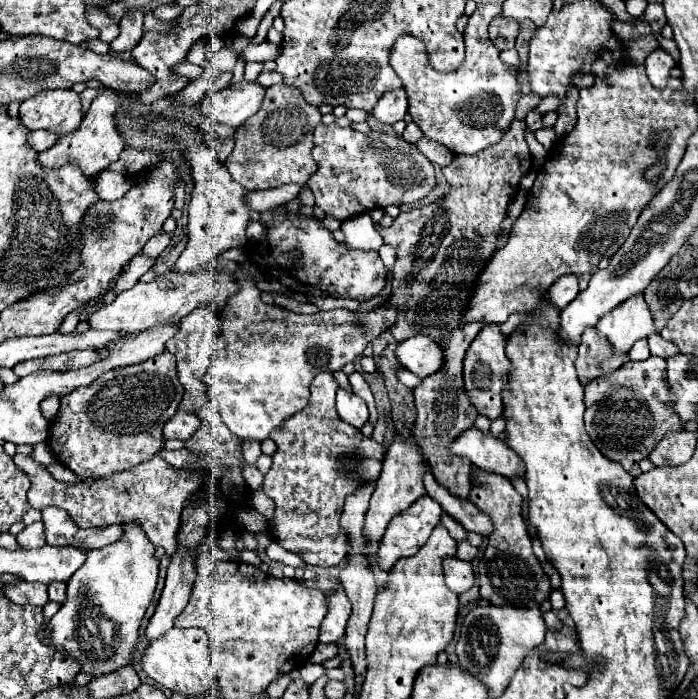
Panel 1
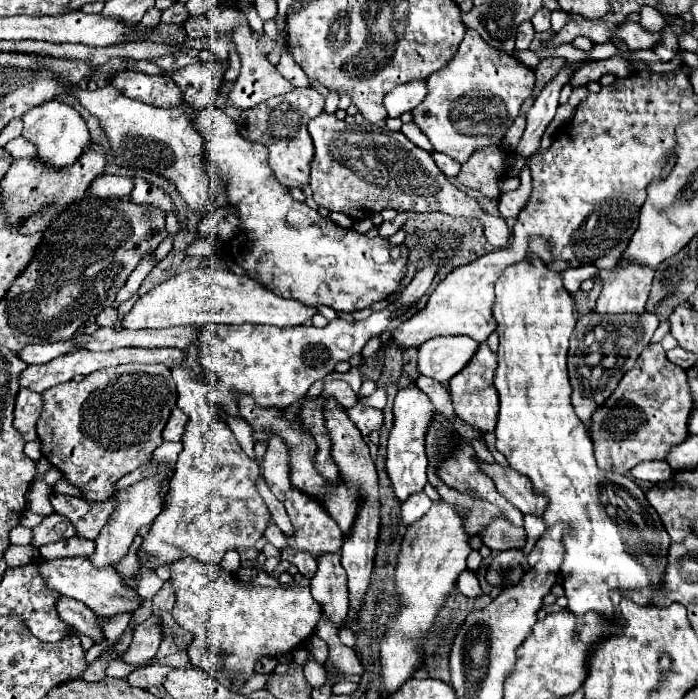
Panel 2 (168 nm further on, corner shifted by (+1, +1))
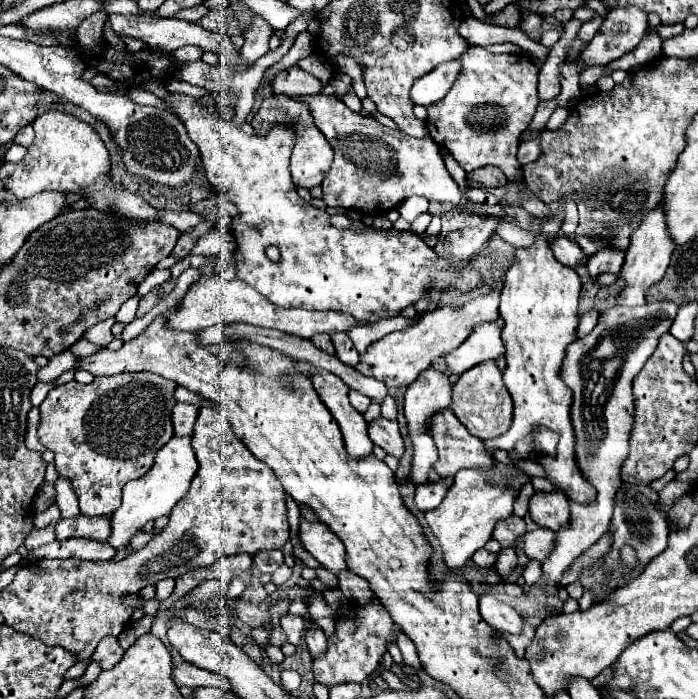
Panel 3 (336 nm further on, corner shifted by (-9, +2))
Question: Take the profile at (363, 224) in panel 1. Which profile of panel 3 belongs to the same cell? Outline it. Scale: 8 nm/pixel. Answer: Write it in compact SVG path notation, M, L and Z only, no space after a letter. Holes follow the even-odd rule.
M411 196L411 198L407 198L407 202L403 202L399 206L399 214L407 222L413 222L417 216L421 216L425 212L427 212L427 198L421 198L421 196Z

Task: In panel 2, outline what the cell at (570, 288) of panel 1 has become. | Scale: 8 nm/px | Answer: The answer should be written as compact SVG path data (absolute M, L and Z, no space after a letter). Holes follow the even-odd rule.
M595 265L569 269L569 271L565 271L565 273L563 273L563 285L565 285L565 289L573 295L585 279L593 279L597 273L599 273L599 269L597 269Z

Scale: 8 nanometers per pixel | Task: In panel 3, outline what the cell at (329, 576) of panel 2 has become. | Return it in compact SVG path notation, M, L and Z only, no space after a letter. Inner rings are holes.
M301 518L299 538L301 538L305 550L313 558L317 558L317 562L323 564L329 572L339 574L343 570L349 570L347 562L345 562L343 542L325 524L307 522L307 520Z

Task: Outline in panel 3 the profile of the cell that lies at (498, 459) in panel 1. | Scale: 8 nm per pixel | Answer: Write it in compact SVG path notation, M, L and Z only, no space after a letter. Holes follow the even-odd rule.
M535 492L529 498L529 514L535 524L557 532L569 522L569 500L563 492Z

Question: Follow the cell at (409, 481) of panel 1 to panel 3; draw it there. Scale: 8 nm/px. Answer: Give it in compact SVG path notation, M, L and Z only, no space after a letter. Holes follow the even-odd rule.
M429 368L425 370L423 374L417 376L415 382L411 382L407 386L407 392L405 392L405 418L407 418L407 428L409 428L409 438L413 442L413 462L411 462L411 482L415 486L423 484L429 480L429 472L433 470L433 464L437 462L439 454L437 454L437 446L433 442L433 436L431 436L431 418L449 408L451 404L451 380Z

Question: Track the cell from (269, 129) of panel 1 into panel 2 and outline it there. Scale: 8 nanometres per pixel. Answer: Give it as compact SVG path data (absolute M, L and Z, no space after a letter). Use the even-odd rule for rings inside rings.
M311 87L295 89L289 95L279 95L259 103L251 109L245 109L239 119L239 133L249 139L265 145L269 149L269 165L279 183L285 187L307 187L309 185L309 171L313 161L313 141L307 131L307 121L317 117L323 111L325 99Z

